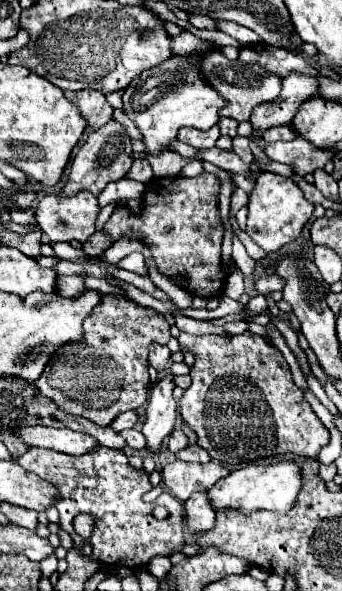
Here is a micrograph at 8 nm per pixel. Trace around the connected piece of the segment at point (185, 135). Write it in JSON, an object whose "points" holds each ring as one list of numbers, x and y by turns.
{"points":[[214,125,208,131,198,131,198,129,192,129,192,127,184,127,178,133,178,141,188,143,188,145,192,145,196,149,210,149,210,147,214,147,218,137,220,137,218,125]]}

